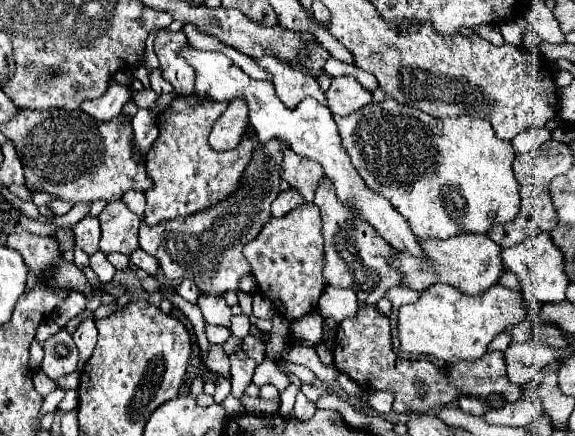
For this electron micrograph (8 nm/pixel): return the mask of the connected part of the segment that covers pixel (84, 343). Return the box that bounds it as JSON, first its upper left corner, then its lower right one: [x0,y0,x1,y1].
[74,317,98,371]

